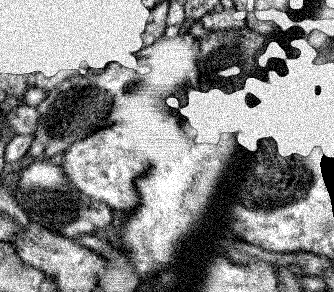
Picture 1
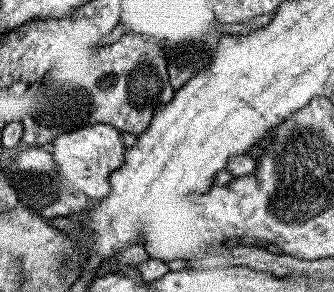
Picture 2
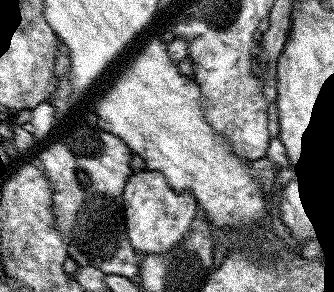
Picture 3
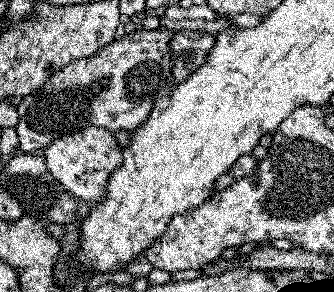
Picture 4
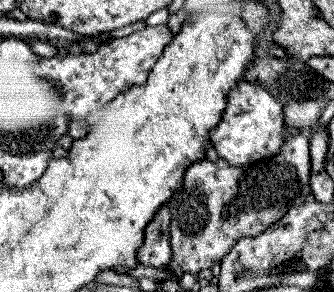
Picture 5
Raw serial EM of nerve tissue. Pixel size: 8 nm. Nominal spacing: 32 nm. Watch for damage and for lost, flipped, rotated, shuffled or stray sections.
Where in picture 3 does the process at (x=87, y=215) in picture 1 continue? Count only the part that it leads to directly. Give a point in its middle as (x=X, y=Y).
(x=183, y=268)

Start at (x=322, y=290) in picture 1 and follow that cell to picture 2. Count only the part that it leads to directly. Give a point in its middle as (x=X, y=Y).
(x=331, y=287)

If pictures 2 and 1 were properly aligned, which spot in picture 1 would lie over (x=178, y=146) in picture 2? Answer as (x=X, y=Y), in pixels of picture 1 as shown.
(x=209, y=162)

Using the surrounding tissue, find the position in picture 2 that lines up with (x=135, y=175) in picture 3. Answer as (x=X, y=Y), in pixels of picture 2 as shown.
(x=117, y=137)

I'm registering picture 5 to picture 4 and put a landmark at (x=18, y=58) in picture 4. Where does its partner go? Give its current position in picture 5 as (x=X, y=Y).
(x=319, y=231)

